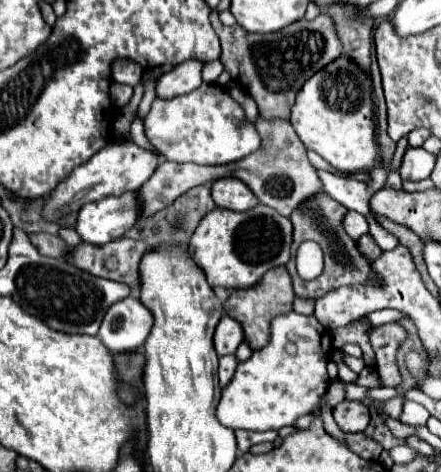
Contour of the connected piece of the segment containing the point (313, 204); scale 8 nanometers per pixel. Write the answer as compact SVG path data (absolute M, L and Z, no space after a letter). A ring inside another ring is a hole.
M319 192L315 196L309 196L307 200L303 200L293 212L291 212L291 222L293 222L293 244L291 244L291 260L287 262L287 270L293 278L293 288L297 298L303 300L317 300L321 296L325 296L331 288L339 288L339 286L353 286L353 284L379 284L381 278L377 276L377 272L371 268L371 264L367 262L367 258L363 258L363 254L357 248L357 242L351 240L347 236L347 232L343 230L343 218L347 214L347 208L341 206L337 200L333 200L329 194ZM305 240L315 240L323 254L325 254L325 268L323 274L315 280L301 280L297 274L295 257L297 249Z

